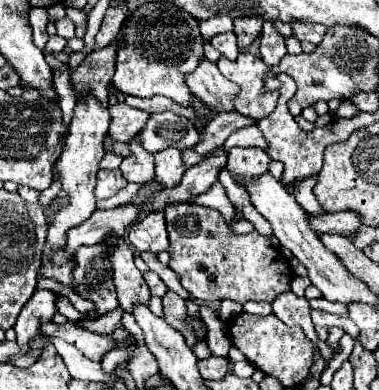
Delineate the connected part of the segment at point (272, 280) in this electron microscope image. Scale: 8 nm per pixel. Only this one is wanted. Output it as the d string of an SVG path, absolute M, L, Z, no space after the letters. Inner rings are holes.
M194 203L168 205L164 213L170 237L170 269L178 273L180 285L190 297L208 303L230 299L244 305L246 301L272 303L276 295L290 291L294 277L290 263L260 233L234 235L216 209Z

